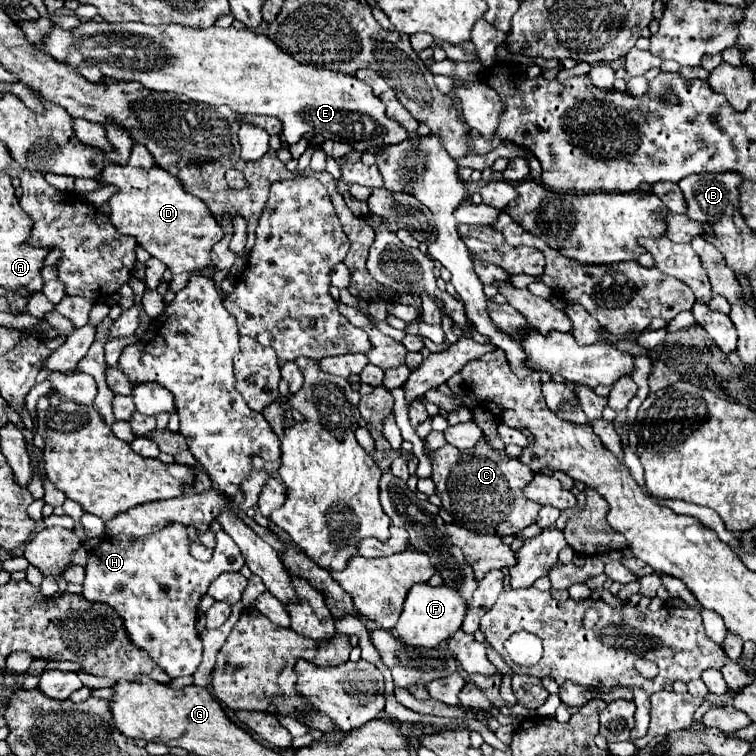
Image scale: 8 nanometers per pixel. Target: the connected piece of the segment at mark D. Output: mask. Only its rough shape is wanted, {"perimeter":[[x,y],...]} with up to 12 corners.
{"perimeter":[[135,144],[99,176],[113,226],[173,274],[225,236],[207,204]]}

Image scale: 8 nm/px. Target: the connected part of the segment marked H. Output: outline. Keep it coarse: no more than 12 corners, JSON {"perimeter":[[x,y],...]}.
{"perimeter":[[183,524],[89,552],[83,598],[123,618],[171,678],[201,664],[197,610],[243,554],[209,562]]}

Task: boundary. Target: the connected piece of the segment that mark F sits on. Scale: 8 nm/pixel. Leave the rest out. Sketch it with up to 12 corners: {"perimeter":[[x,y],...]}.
{"perimeter":[[415,584],[395,636],[435,648],[461,628],[457,590]]}

